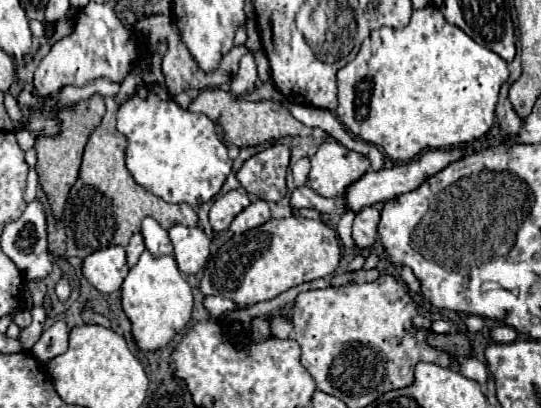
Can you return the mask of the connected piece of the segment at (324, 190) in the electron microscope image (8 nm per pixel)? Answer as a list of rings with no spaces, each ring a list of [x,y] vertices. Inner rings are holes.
[[[325,142],[311,158],[311,172],[307,186],[323,196],[343,194],[343,186],[355,182],[369,170],[369,160],[339,142]]]

